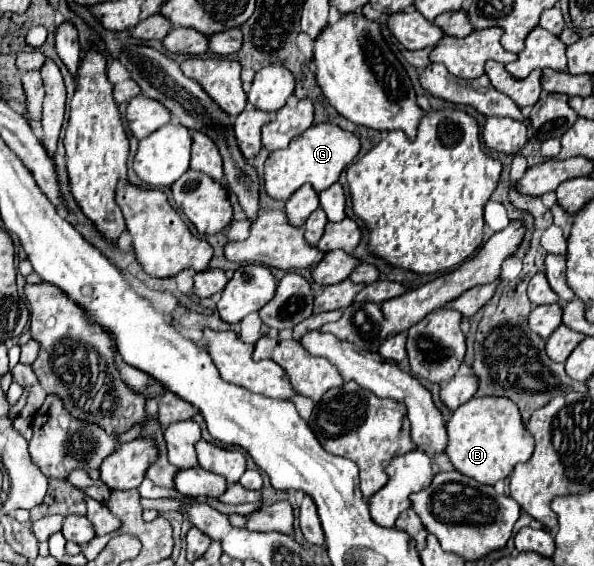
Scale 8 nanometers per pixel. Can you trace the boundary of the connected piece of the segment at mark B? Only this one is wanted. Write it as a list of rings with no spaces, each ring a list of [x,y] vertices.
[[[475,396],[461,404],[447,424],[447,434],[449,444],[445,452],[453,466],[481,484],[495,484],[497,480],[507,478],[517,462],[527,462],[531,458],[535,448],[519,408],[505,396]]]

